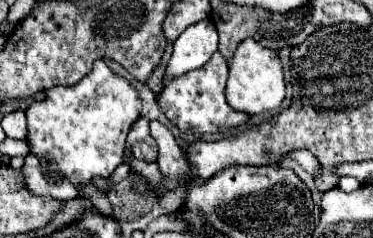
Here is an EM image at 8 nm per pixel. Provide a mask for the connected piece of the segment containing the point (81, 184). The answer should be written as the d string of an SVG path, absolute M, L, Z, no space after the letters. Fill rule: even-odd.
M102 59L94 61L92 71L72 87L52 87L44 101L26 109L30 153L46 165L48 181L60 183L68 179L80 197L92 185L94 177L110 177L122 163L124 143L130 127L142 115L142 99L138 91Z

